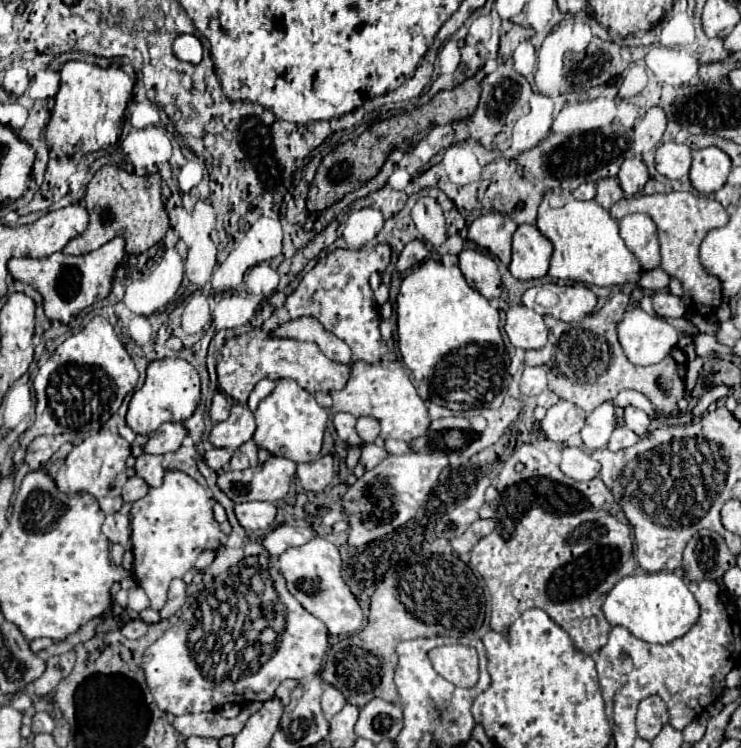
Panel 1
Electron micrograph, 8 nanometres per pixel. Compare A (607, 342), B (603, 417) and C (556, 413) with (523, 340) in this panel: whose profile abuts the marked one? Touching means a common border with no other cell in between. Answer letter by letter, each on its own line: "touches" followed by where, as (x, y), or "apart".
A: touches (546, 337)
B: apart
C: apart

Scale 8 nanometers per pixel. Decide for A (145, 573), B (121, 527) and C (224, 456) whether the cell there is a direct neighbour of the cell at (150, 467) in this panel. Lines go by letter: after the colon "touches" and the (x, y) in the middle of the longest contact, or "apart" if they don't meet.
A: touches (161, 482)
B: apart
C: apart

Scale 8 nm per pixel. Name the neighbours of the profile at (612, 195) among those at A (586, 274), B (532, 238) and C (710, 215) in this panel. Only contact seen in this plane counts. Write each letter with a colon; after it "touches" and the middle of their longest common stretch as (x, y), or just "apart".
A: touches (601, 205)
B: apart
C: touches (615, 202)

